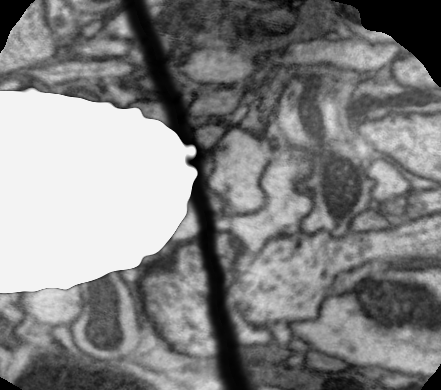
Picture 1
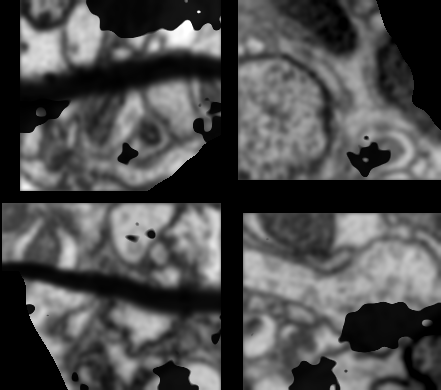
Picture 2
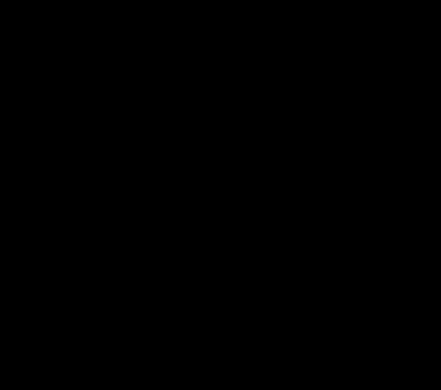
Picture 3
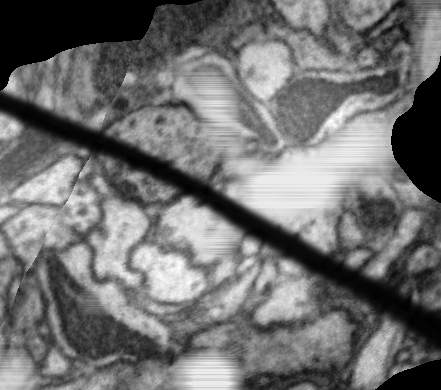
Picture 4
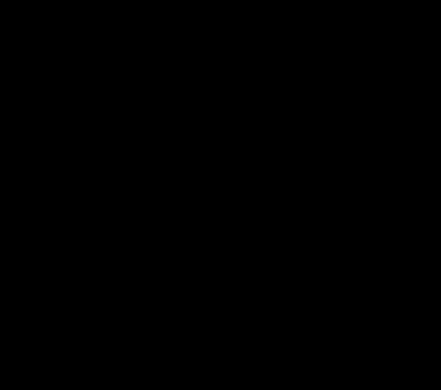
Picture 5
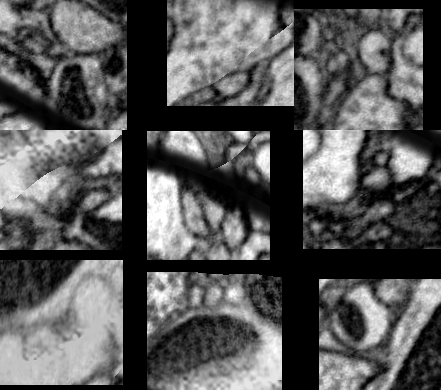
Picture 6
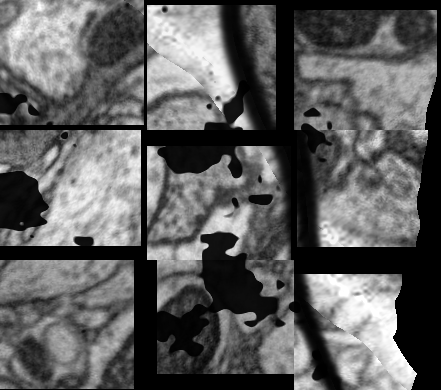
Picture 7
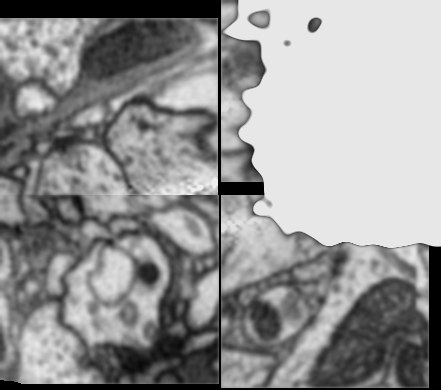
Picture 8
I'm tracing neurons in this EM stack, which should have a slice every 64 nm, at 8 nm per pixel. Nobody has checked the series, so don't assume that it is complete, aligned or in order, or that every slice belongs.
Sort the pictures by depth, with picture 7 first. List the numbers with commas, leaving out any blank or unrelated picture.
7, 8, 6, 2, 1, 4

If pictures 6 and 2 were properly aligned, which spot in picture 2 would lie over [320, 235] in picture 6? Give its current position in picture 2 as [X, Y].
[91, 357]

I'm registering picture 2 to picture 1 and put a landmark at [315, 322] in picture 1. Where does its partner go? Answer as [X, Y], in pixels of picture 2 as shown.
[378, 238]

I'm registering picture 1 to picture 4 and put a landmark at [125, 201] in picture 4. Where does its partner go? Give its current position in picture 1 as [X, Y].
[233, 248]

